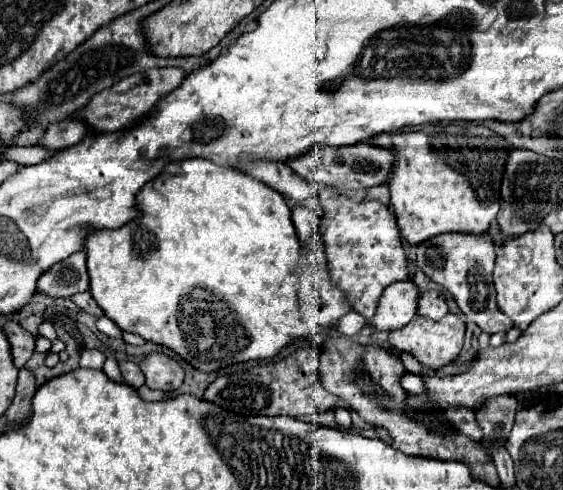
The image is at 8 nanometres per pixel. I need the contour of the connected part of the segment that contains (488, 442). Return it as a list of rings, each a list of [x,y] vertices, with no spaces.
[[[496,396],[476,412],[476,422],[482,430],[482,448],[490,454],[492,448],[506,446],[516,414],[516,396]]]

